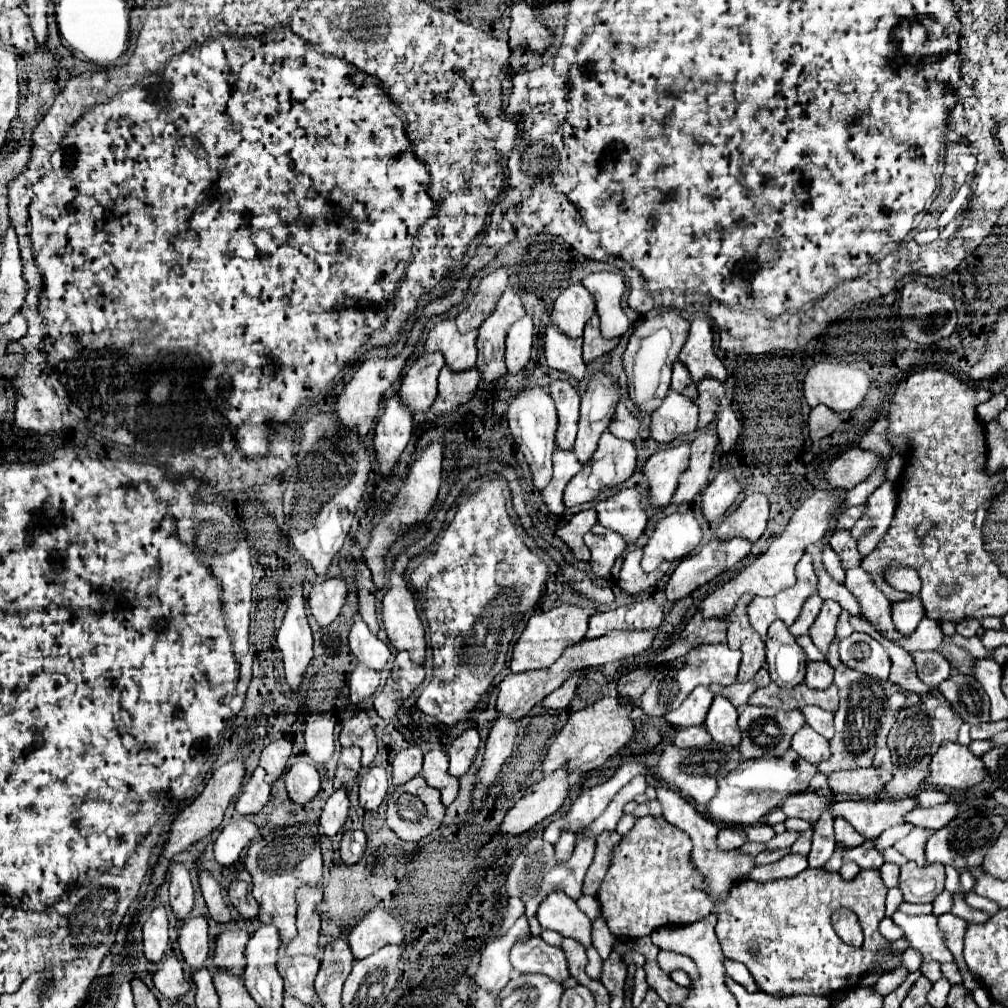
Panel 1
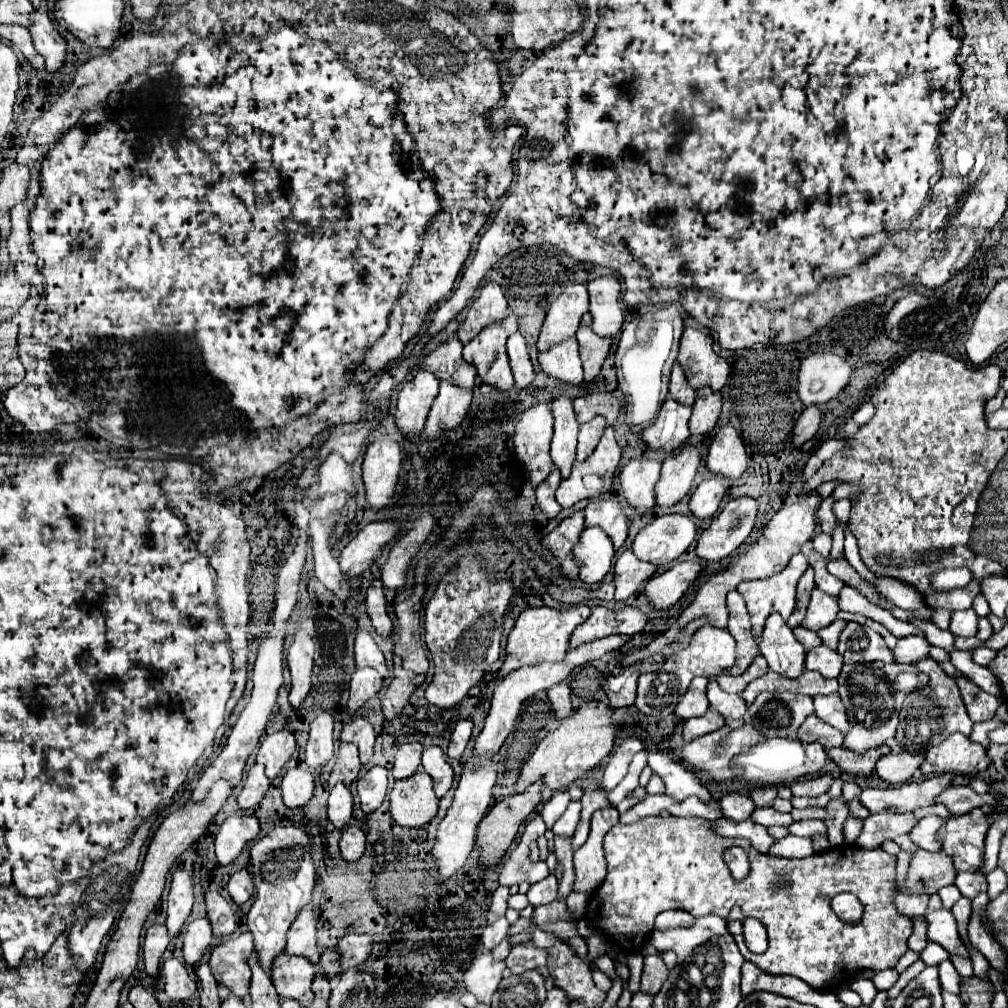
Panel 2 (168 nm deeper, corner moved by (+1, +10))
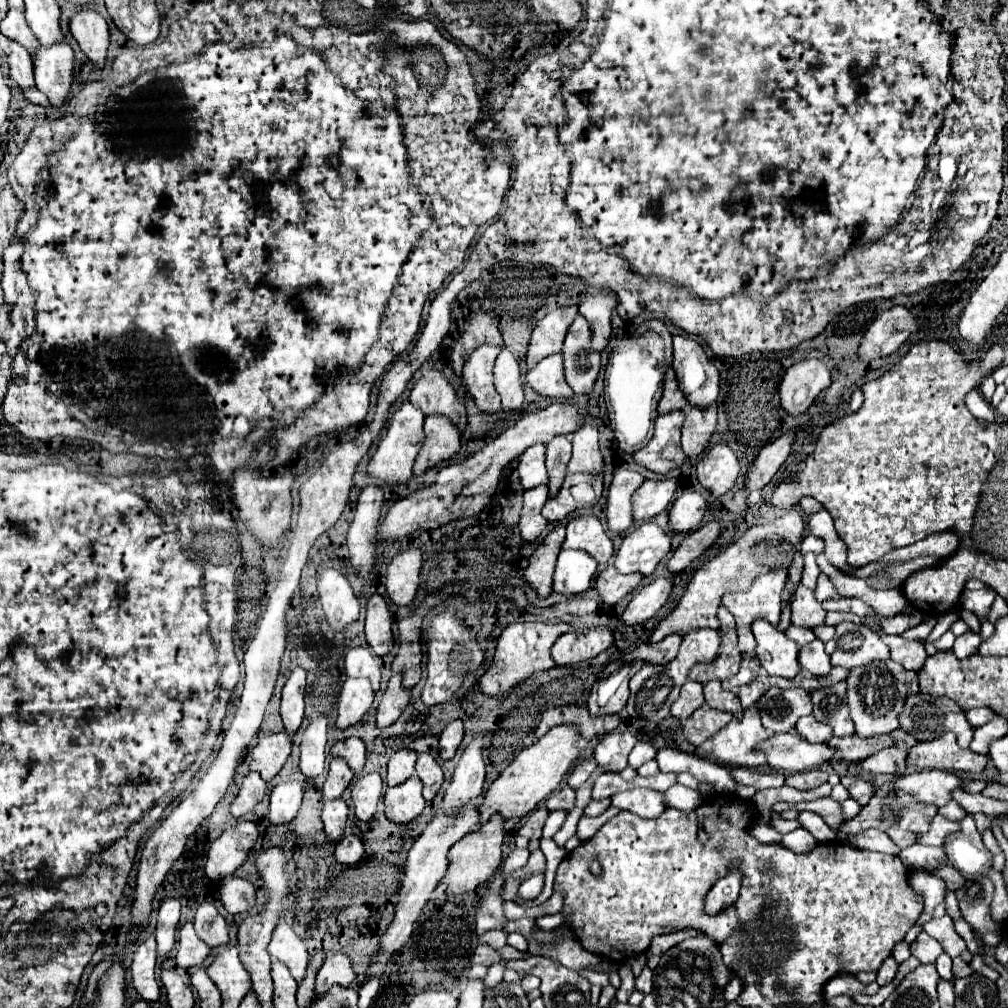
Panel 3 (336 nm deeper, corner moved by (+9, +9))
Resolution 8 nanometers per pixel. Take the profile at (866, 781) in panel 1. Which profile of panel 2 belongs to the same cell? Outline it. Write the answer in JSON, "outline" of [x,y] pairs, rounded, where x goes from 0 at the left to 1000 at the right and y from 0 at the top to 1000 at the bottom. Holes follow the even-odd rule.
{"outline":[[[823,741],[821,743],[821,751],[839,767],[847,767],[847,769],[863,769],[867,765],[869,755],[881,747],[881,741],[869,741],[863,743],[855,749],[849,749],[847,745],[839,743],[839,741]]]}

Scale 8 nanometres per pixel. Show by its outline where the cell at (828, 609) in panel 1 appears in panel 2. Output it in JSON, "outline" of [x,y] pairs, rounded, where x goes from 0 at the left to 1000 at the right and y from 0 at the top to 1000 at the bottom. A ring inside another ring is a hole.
{"outline":[[[808,584],[806,592],[804,592],[804,600],[800,606],[800,612],[796,616],[796,622],[804,624],[804,626],[813,626],[815,622],[823,620],[829,614],[831,608],[831,594],[819,590],[817,586]]]}

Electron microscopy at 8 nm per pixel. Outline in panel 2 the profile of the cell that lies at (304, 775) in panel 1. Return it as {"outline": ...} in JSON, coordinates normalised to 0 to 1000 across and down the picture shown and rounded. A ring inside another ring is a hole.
{"outline":[[[290,761],[280,771],[278,783],[280,783],[282,799],[286,803],[302,801],[312,789],[312,771],[298,761]]]}

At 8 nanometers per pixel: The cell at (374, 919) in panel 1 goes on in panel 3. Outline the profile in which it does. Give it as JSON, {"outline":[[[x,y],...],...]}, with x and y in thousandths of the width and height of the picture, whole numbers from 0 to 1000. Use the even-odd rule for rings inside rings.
{"outline":[[[325,944],[321,950],[321,956],[313,968],[313,986],[319,988],[327,982],[327,978],[347,978],[353,972],[353,964],[349,960],[349,954],[341,944]]]}

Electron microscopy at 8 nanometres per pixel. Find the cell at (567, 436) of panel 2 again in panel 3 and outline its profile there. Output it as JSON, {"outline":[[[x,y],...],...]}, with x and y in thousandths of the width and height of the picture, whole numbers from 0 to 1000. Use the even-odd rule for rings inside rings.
{"outline":[[[550,433],[542,440],[542,464],[546,472],[546,478],[544,478],[546,492],[552,492],[552,488],[556,486],[562,474],[562,460],[565,456],[565,448],[567,448],[567,440],[563,433]]]}

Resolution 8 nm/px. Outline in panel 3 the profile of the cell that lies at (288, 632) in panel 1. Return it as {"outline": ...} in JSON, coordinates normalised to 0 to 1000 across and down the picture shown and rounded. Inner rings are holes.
{"outline":[[[296,661],[288,667],[280,685],[278,708],[286,730],[290,730],[298,722],[298,716],[302,712],[302,683],[304,683],[304,667]]]}

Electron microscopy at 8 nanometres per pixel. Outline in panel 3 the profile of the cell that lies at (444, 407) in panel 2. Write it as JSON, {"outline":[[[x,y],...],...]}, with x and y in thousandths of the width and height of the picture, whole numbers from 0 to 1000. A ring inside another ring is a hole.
{"outline":[[[438,411],[423,413],[421,431],[423,435],[413,452],[411,470],[419,470],[423,464],[429,464],[438,456],[448,454],[456,446],[456,429],[452,421]]]}

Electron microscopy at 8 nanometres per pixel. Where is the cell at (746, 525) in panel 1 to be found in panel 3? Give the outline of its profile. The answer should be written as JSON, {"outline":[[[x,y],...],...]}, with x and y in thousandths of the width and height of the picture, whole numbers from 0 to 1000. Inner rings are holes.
{"outline":[[[704,516],[702,520],[694,522],[692,526],[685,528],[681,536],[671,544],[669,552],[663,558],[665,567],[677,567],[685,558],[694,554],[716,530],[716,518],[714,516]]]}

